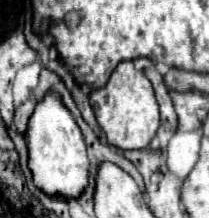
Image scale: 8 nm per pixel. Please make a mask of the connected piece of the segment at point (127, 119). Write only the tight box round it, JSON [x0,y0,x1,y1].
[90,60,160,150]

